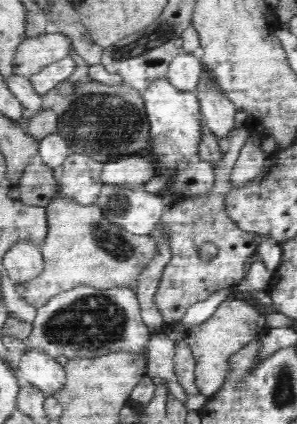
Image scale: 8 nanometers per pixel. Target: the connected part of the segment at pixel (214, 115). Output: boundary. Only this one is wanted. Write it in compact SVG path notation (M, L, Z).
M202 71L197 92L202 122L218 139L230 135L235 128L237 107L214 84L214 76L209 71Z

